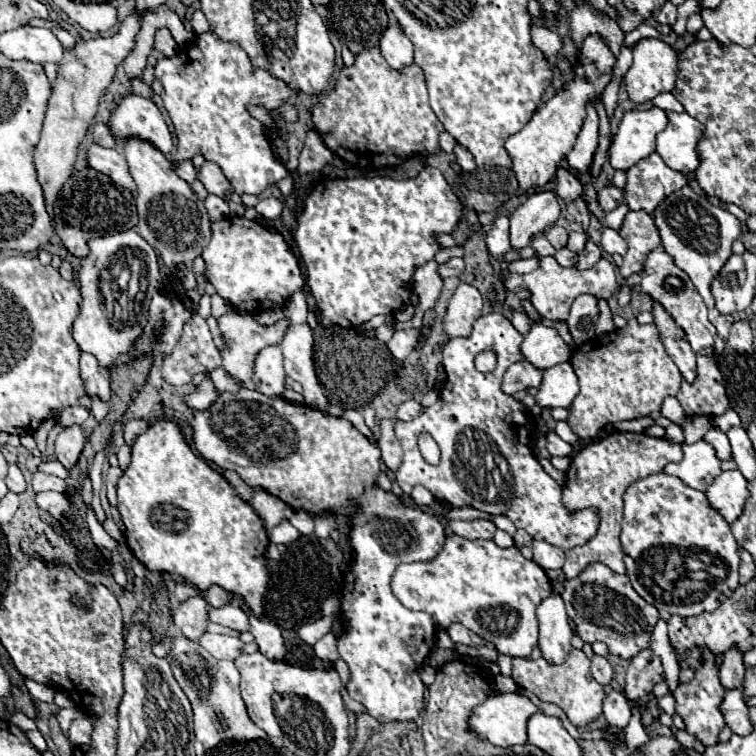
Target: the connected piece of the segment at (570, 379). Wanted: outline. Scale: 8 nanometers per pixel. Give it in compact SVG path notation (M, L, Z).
M565 361L565 363L559 363L545 371L543 383L539 385L539 393L537 393L537 403L541 407L569 407L573 403L573 399L577 397L577 393L579 393L579 383L577 383L573 365L569 361Z

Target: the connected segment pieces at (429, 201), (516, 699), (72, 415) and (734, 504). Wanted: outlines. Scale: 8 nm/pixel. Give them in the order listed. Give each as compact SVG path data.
M423 167L419 171L417 177L411 179L403 179L403 181L395 181L389 177L361 177L361 179L325 179L319 185L315 185L315 189L311 191L311 195L305 201L305 209L297 219L297 231L295 231L295 241L297 241L297 253L301 255L305 267L307 267L307 285L311 287L311 293L321 309L321 317L325 325L341 325L341 327L359 327L365 321L369 321L375 315L391 315L395 311L399 311L411 297L411 277L415 273L417 267L425 265L427 261L431 261L435 257L435 253L441 249L441 245L437 243L437 235L443 233L453 233L453 229L457 227L457 223L461 221L463 215L463 203L459 201L459 197L455 195L455 191L451 189L451 185L445 181L445 177L441 175L439 169L435 167Z
M497 693L481 703L469 723L493 745L511 747L527 743L527 721L539 707L521 693Z
M65 407L57 417L57 425L61 427L71 427L75 423L81 425L87 417L89 417L89 411L85 407Z
M735 469L735 471L723 471L715 481L713 487L707 489L707 497L711 505L721 511L727 523L733 523L741 513L743 505L749 497L747 479Z

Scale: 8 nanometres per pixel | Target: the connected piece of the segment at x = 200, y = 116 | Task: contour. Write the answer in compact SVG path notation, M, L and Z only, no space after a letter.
M207 31L197 37L195 45L183 47L175 57L159 59L155 79L163 83L165 91L161 99L179 139L175 163L203 153L207 161L215 161L223 169L239 195L259 195L289 175L285 165L275 159L263 125L247 113L247 105L255 103L265 109L275 109L289 99L291 89L267 71L255 71L239 45L223 43Z

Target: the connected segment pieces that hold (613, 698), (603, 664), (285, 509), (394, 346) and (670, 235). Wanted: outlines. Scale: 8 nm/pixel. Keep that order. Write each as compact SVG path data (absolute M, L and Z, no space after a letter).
M617 689L609 691L603 701L603 715L611 727L623 729L631 719L631 707L627 703L627 697Z
M595 655L595 657L591 659L591 675L595 677L597 683L609 685L611 679L613 679L613 669L611 669L611 665L609 665L609 661L607 661L605 657Z
M267 491L255 493L253 509L265 521L267 529L273 529L275 525L279 525L285 519L291 519L291 515L293 515L293 509L287 503L283 503L281 499L277 499L275 495L271 495Z
M401 329L391 337L387 347L395 359L403 361L417 347L419 337L421 337L421 329Z
M689 185L671 193L655 211L653 211L661 243L669 255L675 257L677 267L681 267L699 295L703 297L707 309L715 307L715 299L711 297L711 281L721 271L725 261L731 257L731 245L741 235L739 219L729 211L711 205L705 197L697 195Z

